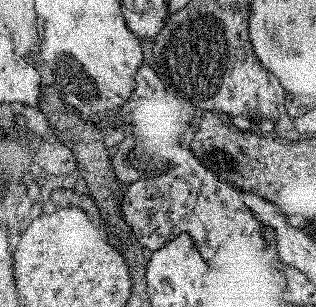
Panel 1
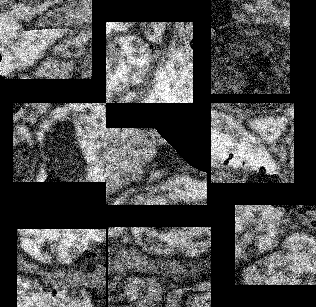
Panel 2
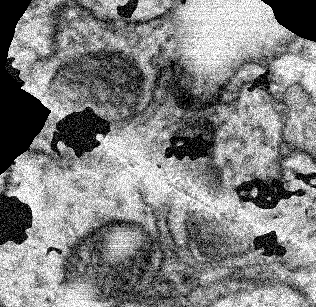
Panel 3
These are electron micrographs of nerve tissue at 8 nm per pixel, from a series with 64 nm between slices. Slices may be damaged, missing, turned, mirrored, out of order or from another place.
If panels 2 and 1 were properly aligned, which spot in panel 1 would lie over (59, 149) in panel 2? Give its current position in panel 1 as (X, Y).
(175, 184)

